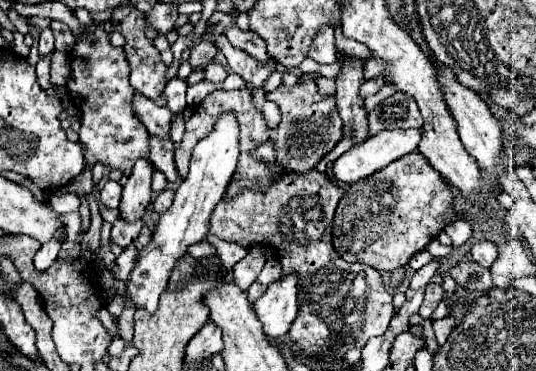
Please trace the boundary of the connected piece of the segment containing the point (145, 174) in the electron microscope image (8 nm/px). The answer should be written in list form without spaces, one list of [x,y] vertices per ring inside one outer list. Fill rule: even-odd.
[[[137,161],[137,165],[133,167],[133,175],[129,177],[121,193],[121,205],[119,205],[121,219],[135,223],[143,217],[153,197],[151,175],[153,175],[153,165],[149,161]]]

